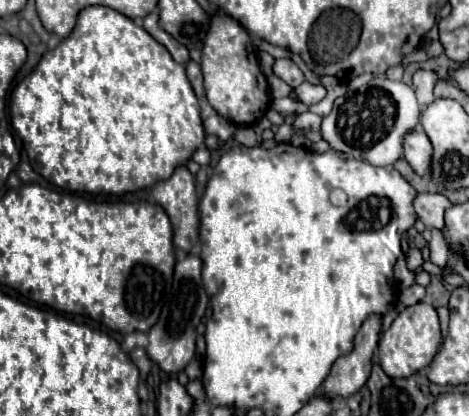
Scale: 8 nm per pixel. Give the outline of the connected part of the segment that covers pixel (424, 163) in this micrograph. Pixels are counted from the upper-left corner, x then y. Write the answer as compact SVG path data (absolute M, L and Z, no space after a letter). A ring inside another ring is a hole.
M416 129L404 137L404 157L420 177L430 175L432 143L428 141L428 137L422 129Z

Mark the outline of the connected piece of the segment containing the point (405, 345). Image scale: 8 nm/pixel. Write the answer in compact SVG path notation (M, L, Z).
M416 303L412 307L406 307L398 313L398 317L392 321L392 325L382 331L380 343L378 343L378 357L384 373L388 377L410 377L416 371L430 365L432 357L438 351L440 345L440 321L438 313L430 303Z

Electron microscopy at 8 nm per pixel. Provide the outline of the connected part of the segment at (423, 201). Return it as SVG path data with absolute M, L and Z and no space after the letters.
M418 193L414 199L416 215L422 219L422 223L428 229L444 227L444 209L450 205L452 203L444 195L438 195L438 193Z

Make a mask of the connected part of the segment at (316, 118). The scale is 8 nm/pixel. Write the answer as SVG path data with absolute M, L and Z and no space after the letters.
M310 111L298 113L294 117L294 127L296 129L302 129L302 131L320 131L320 123L322 123L322 117L320 115L314 115Z

